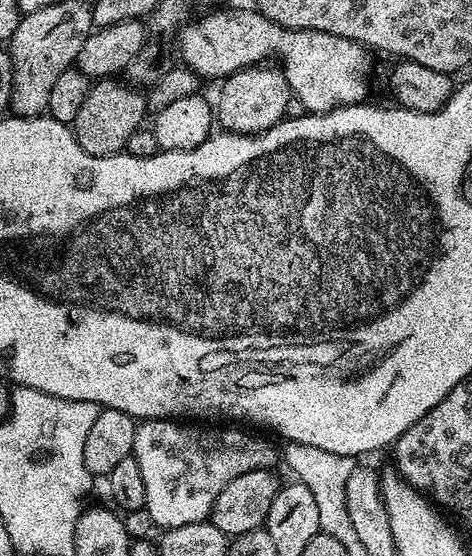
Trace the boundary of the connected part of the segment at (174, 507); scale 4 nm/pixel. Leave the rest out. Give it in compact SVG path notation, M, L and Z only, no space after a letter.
M146 418L137 422L135 444L131 455L139 460L139 468L143 472L143 485L147 491L145 510L150 513L154 527L162 531L171 528L183 528L183 524L195 524L206 521L213 513L215 499L219 492L235 480L235 476L243 476L243 472L276 467L279 462L279 450L260 433L248 434L245 428L229 428L220 430L217 424L186 424L171 418Z

